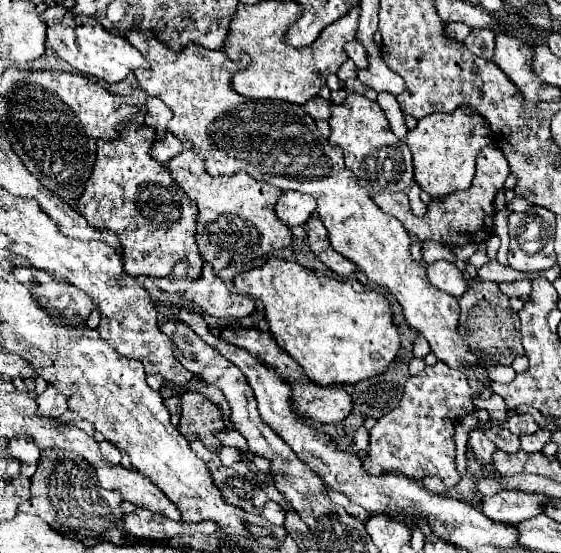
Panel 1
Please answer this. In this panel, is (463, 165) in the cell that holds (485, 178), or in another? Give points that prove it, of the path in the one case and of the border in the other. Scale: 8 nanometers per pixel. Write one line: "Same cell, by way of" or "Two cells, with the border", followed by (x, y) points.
Two cells, with the border (431, 200), (438, 201), (444, 196), (448, 196), (448, 194), (467, 190), (472, 185), (475, 176), (476, 160), (480, 150), (484, 146), (493, 143)

